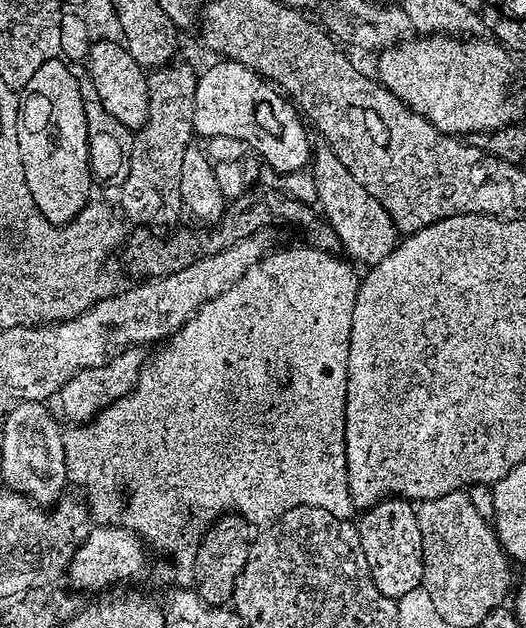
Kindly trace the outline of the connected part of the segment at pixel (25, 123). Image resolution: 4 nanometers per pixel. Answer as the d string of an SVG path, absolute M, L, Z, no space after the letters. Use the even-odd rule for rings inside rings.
M64 60L44 61L31 75L25 88L19 93L19 116L17 118L17 134L19 135L19 151L23 159L23 175L27 179L27 187L33 196L33 202L52 225L65 226L72 221L90 200L89 185L89 147L85 144L85 112L83 99L79 91L79 83L75 79L74 70Z

